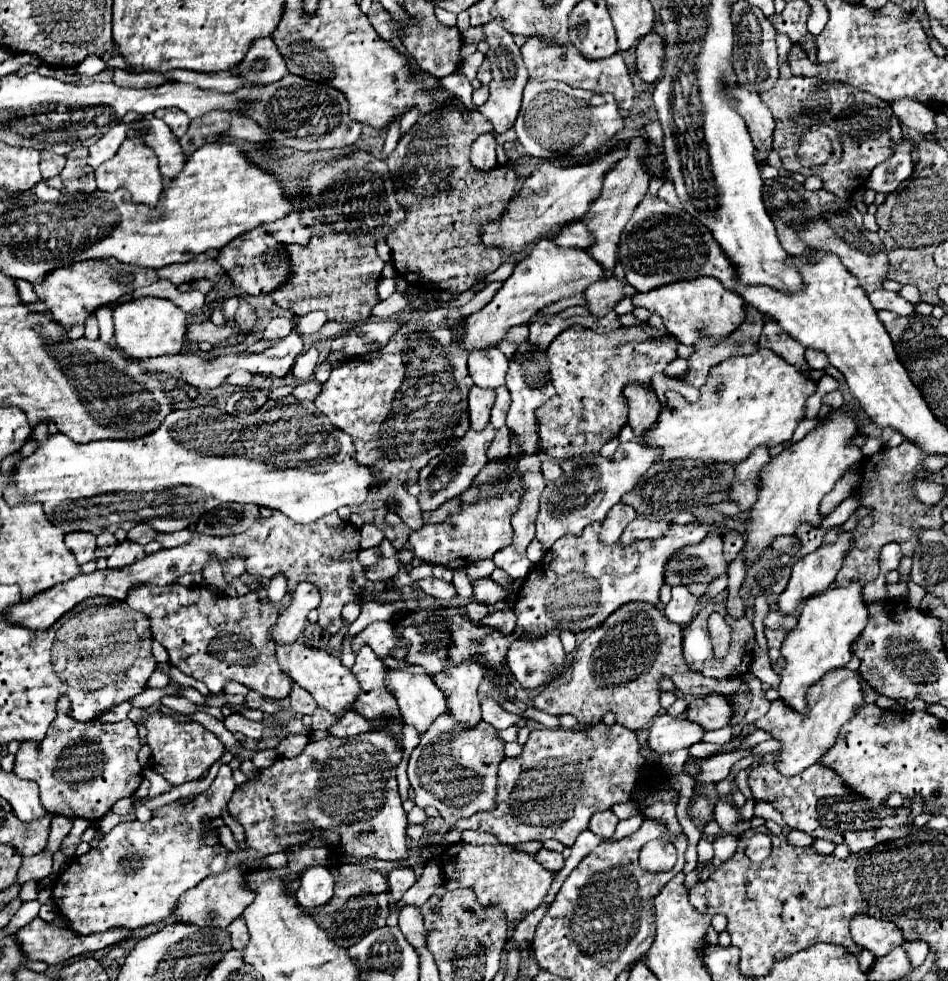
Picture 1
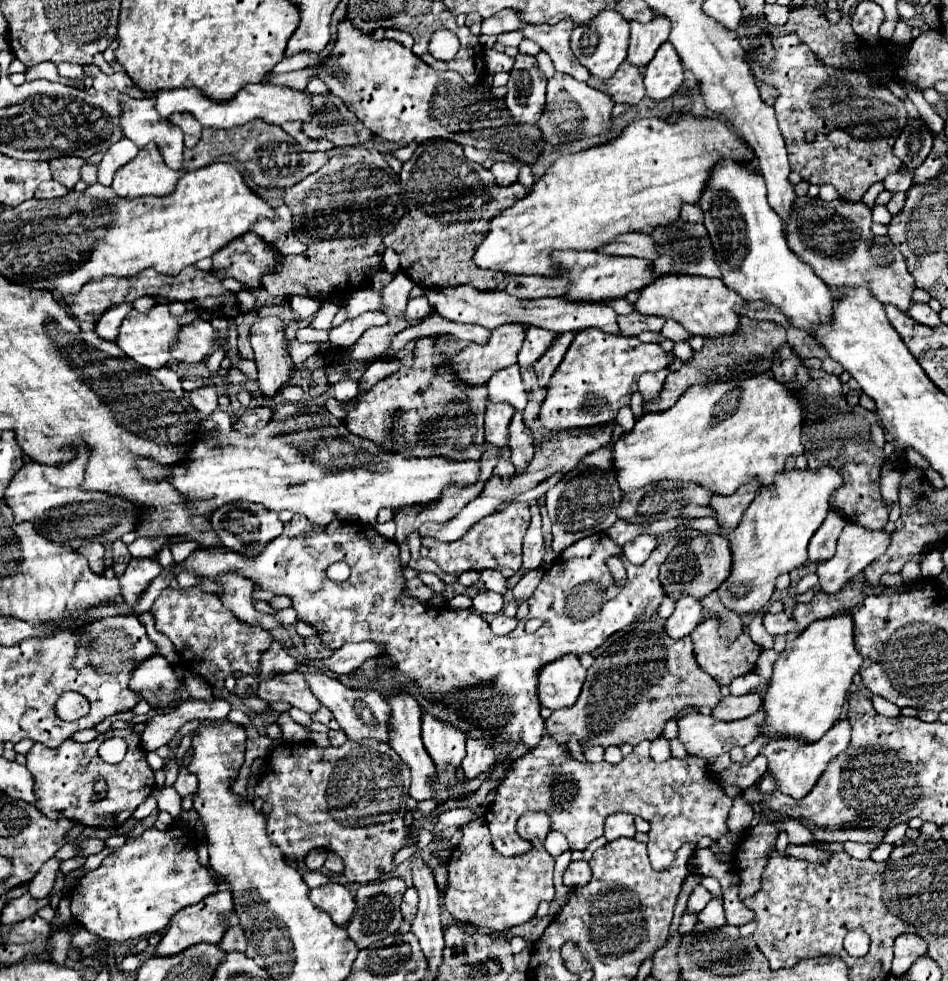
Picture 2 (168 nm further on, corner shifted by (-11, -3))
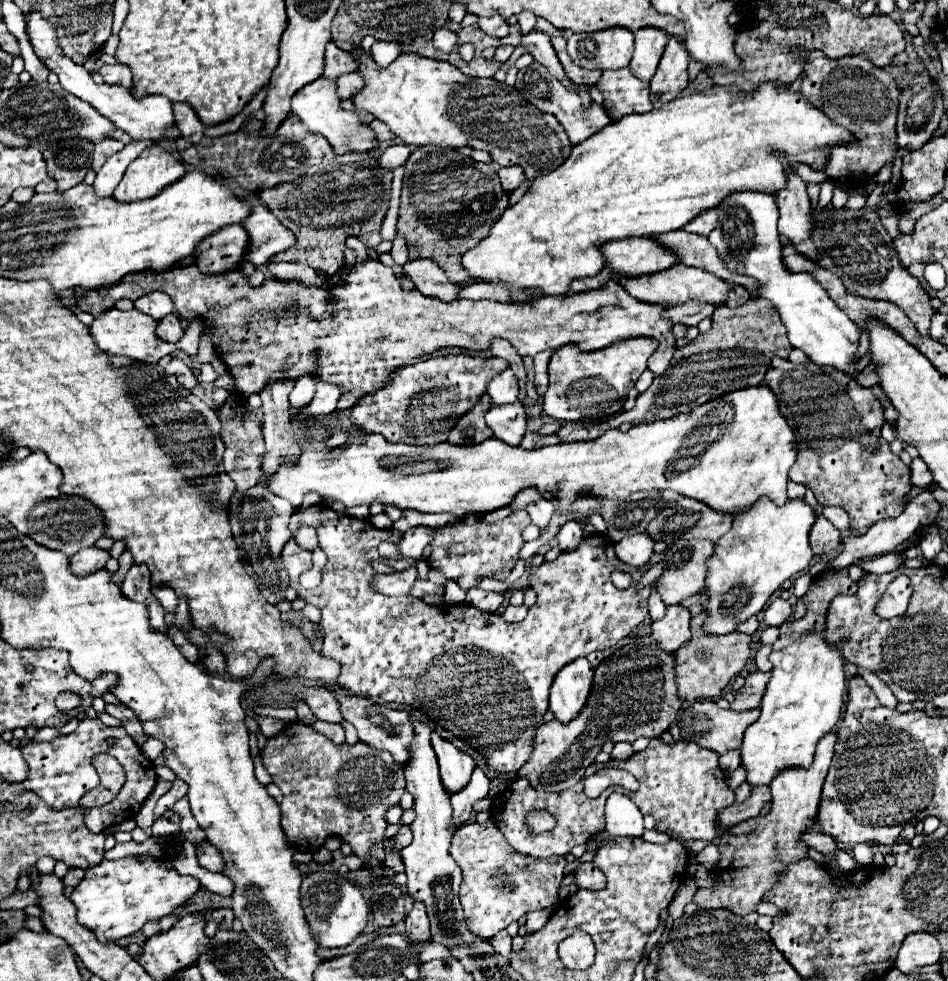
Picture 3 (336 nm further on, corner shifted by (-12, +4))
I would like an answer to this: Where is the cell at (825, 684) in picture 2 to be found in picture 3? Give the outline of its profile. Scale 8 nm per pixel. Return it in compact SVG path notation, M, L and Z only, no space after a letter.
M809 632L805 636L799 636L785 650L771 654L773 676L761 700L761 716L745 730L745 738L741 746L741 764L747 772L747 782L751 786L769 786L771 780L781 770L787 768L809 768L815 756L817 742L825 734L829 734L839 722L843 708L843 692L845 692L845 658L839 652L841 644L843 642L827 644L825 636L817 636L817 632Z

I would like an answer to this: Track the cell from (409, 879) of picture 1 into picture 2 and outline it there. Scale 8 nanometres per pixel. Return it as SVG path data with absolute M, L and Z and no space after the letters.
M408 887L406 893L404 893L404 899L402 899L402 905L400 905L402 915L404 915L404 919L406 919L408 923L414 919L416 907L418 907L418 891L416 891L414 887Z

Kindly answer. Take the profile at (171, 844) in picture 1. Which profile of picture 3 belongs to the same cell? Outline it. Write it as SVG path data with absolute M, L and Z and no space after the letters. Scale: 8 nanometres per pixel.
M127 856L121 860L103 860L103 864L85 870L85 878L71 894L71 902L77 908L79 924L89 928L99 942L117 942L139 932L147 922L171 914L177 906L191 900L197 890L199 882L195 878L169 870L165 862L159 864L153 856L147 856L145 862Z

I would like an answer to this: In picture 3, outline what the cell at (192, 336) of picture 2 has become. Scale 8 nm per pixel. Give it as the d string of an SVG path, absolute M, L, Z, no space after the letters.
M167 314L165 318L159 320L155 334L157 334L161 340L167 340L167 342L179 342L181 336L183 336L181 320L179 320L175 314Z

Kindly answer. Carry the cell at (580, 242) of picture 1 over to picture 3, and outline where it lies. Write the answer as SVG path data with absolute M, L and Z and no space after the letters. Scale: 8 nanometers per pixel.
M675 230L675 232L659 234L653 238L659 238L659 242L663 242L667 248L671 248L683 264L703 268L703 270L715 274L717 278L721 278L725 282L743 286L751 296L757 296L755 292L759 290L759 282L753 280L751 276L741 276L737 272L727 270L723 260L719 258L719 254L715 252L715 248L711 246L711 242L705 236L687 234L685 230Z

